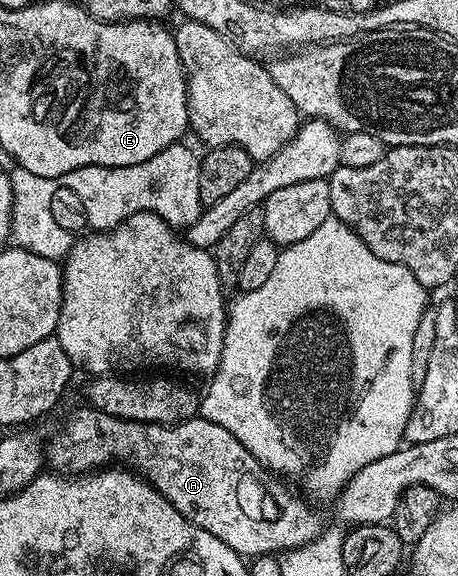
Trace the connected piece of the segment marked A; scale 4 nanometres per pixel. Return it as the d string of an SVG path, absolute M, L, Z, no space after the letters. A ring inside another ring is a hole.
M87 408L78 410L65 423L61 433L47 438L46 461L53 470L79 475L111 466L113 463L123 463L149 481L187 521L202 527L202 531L210 531L210 535L222 539L226 547L245 559L261 557L267 553L280 555L287 550L309 544L321 534L320 517L311 509L313 506L299 492L292 493L291 484L277 479L271 469L254 459L254 455L250 455L246 447L242 447L242 443L238 443L238 439L234 439L234 435L226 431L226 427L218 427L218 423L210 423L199 415L186 421L148 425L152 423L145 423L140 419L125 419L108 411L97 412L95 408Z

